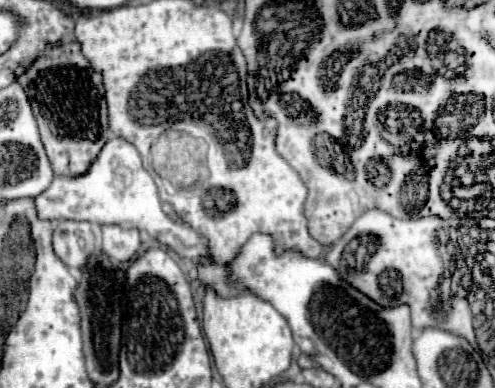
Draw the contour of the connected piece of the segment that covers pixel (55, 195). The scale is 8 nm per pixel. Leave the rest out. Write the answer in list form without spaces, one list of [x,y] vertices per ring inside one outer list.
[[[111,138],[101,148],[99,156],[91,162],[85,174],[73,178],[57,176],[51,182],[51,186],[35,198],[35,206],[39,218],[43,220],[67,218],[67,220],[87,220],[95,224],[117,224],[123,228],[137,228],[145,230],[149,236],[157,238],[161,244],[169,246],[181,258],[187,258],[195,266],[213,262],[207,238],[197,234],[191,226],[175,222],[161,210],[161,200],[153,178],[141,166],[137,148],[123,138]]]

